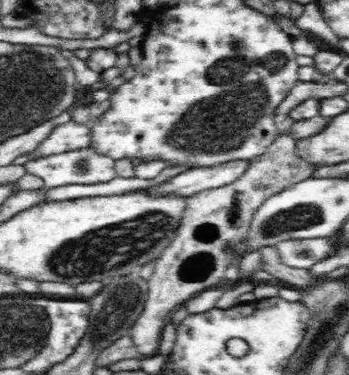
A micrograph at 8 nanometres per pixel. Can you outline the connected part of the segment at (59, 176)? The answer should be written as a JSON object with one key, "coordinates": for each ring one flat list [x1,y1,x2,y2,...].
{"coordinates":[[94,148,47,155,27,161,22,166,26,168,26,173,32,173,32,175,44,180,43,189,45,191,52,189,52,187,62,187,62,185,96,185,96,183,106,183,106,181,112,181,112,179,118,177,114,159,96,152]]}

